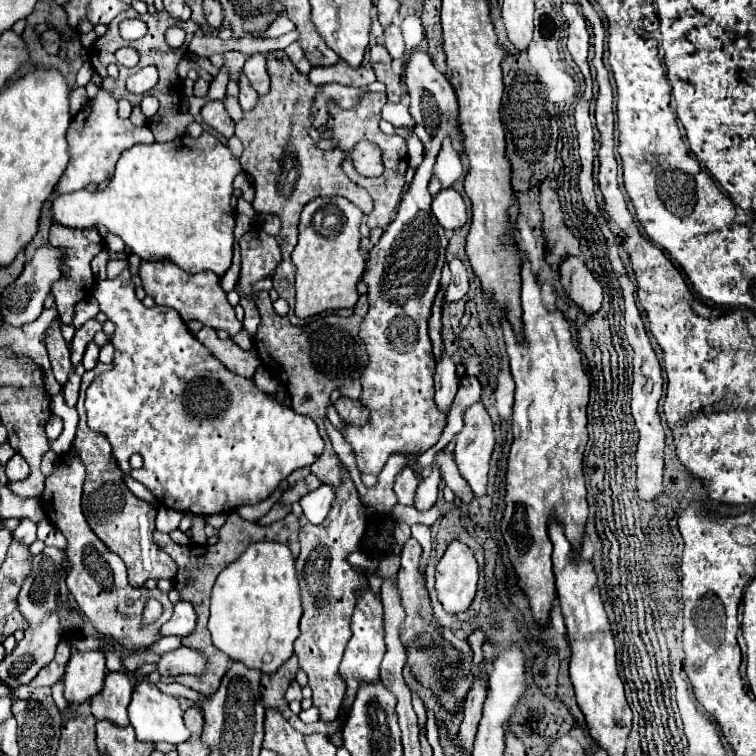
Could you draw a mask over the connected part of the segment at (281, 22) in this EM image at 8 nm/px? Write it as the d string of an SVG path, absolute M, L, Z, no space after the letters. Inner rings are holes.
M277 17L273 23L269 23L269 27L263 31L263 33L253 33L255 37L261 37L261 39L267 39L267 37L279 37L279 35L285 35L293 31L293 23L287 19L287 17Z

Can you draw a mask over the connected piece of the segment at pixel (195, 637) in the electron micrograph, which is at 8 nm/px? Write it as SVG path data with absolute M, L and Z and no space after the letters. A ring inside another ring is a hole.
M235 511L229 515L227 523L219 529L219 541L215 545L201 545L197 549L197 545L177 545L169 535L165 533L159 533L155 531L155 543L171 555L171 559L177 563L177 575L173 579L175 583L175 589L179 591L181 599L183 601L189 601L197 613L197 627L191 635L187 637L181 637L181 643L211 643L211 635L207 633L207 619L209 619L209 595L211 595L211 589L215 585L215 579L217 575L233 561L237 559L249 543L253 541L277 541L277 543L287 543L293 557L299 555L299 539L297 539L297 533L299 533L299 521L293 513L289 513L287 517L283 517L281 521L273 523L273 525L259 525L259 523L251 523L251 521L245 521L241 519Z

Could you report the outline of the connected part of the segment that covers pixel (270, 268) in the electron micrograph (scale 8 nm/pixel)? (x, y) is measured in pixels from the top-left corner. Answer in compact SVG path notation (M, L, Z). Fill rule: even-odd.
M259 225L251 227L239 241L241 247L241 287L243 291L255 299L255 291L251 285L275 273L275 267L281 261L281 249L275 237L267 235Z

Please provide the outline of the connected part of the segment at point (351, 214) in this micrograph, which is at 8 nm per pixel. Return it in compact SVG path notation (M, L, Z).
M321 197L319 201L311 201L305 205L299 223L299 241L291 253L291 259L297 267L295 271L295 315L297 317L305 319L329 309L355 307L359 299L355 285L359 283L365 271L365 259L359 253L361 219L363 213L355 205L351 205L351 201L343 201L343 197Z

